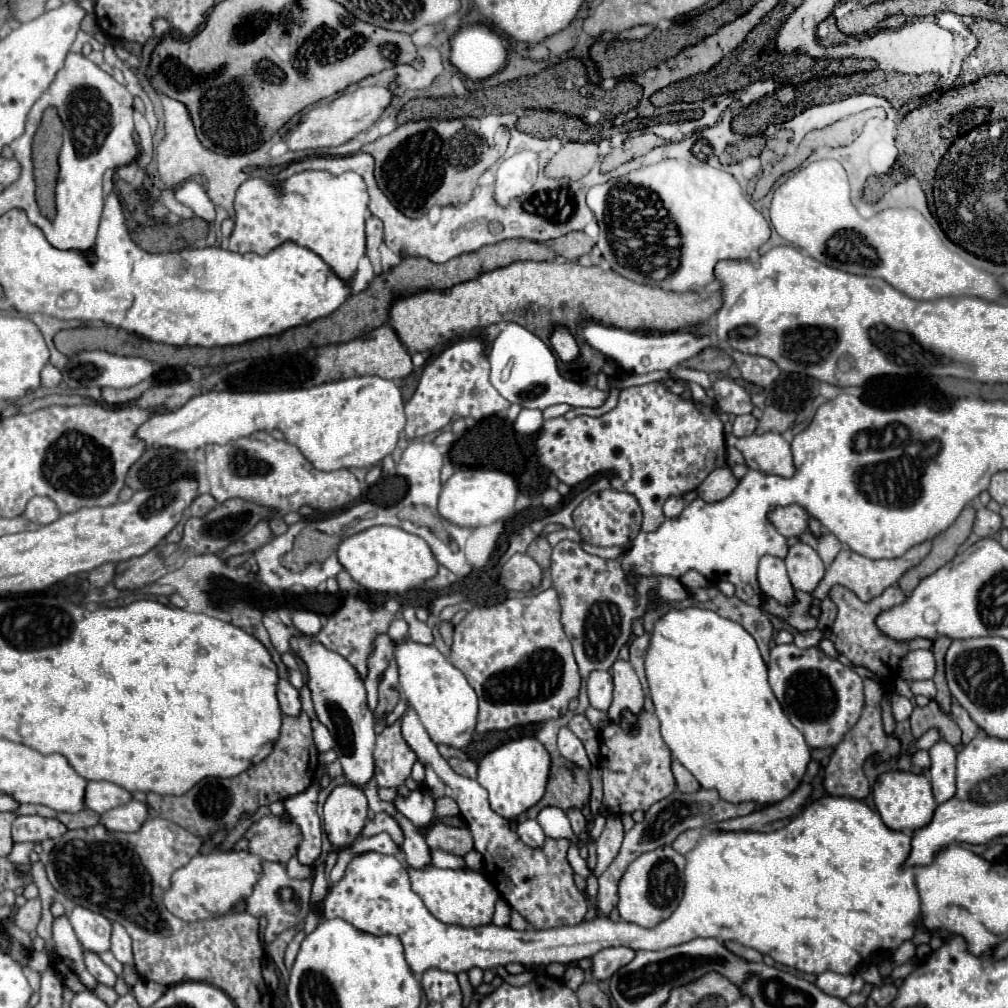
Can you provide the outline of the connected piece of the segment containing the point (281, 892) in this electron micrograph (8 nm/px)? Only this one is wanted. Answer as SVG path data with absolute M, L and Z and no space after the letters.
M263 861L261 863L261 877L257 881L257 885L253 887L251 895L245 897L245 911L251 913L253 917L265 917L268 925L265 929L264 941L270 943L275 940L281 931L285 931L287 927L293 927L297 923L303 923L307 913L309 913L309 895L311 895L311 881L299 881L299 879L291 879L287 875L287 867L281 863L269 863Z

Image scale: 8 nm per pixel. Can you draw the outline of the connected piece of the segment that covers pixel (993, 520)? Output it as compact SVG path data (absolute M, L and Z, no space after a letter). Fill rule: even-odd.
M981 507L977 511L977 519L975 519L975 525L973 525L973 531L979 535L979 537L993 537L999 529L1001 529L1001 515L999 513L993 513L985 507Z

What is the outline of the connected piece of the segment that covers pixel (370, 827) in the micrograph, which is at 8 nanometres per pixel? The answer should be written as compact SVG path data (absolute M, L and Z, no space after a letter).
M387 813L375 815L375 817L365 825L365 829L363 829L361 835L371 837L371 835L377 835L379 831L387 831L387 833L391 835L391 839L393 839L397 845L403 843L403 831L399 829L397 821L395 821L391 815L387 815Z

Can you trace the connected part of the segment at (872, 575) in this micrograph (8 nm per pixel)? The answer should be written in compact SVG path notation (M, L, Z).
M925 541L925 543L919 543L919 545L911 547L905 555L901 555L901 557L897 557L897 559L879 559L879 561L873 561L873 559L867 559L867 557L863 557L863 555L859 555L859 553L855 553L855 551L851 551L851 549L843 549L843 551L839 551L839 555L835 557L835 561L827 567L825 577L821 579L821 583L819 583L817 589L813 591L813 597L815 597L815 599L825 599L825 597L829 595L829 591L831 591L833 585L843 585L843 587L851 589L861 601L867 603L867 601L871 601L871 599L875 599L877 595L881 595L889 585L895 585L895 583L899 581L899 577L901 577L907 569L915 567L917 563L921 563L921 561L929 555L929 551L931 551L931 543Z

